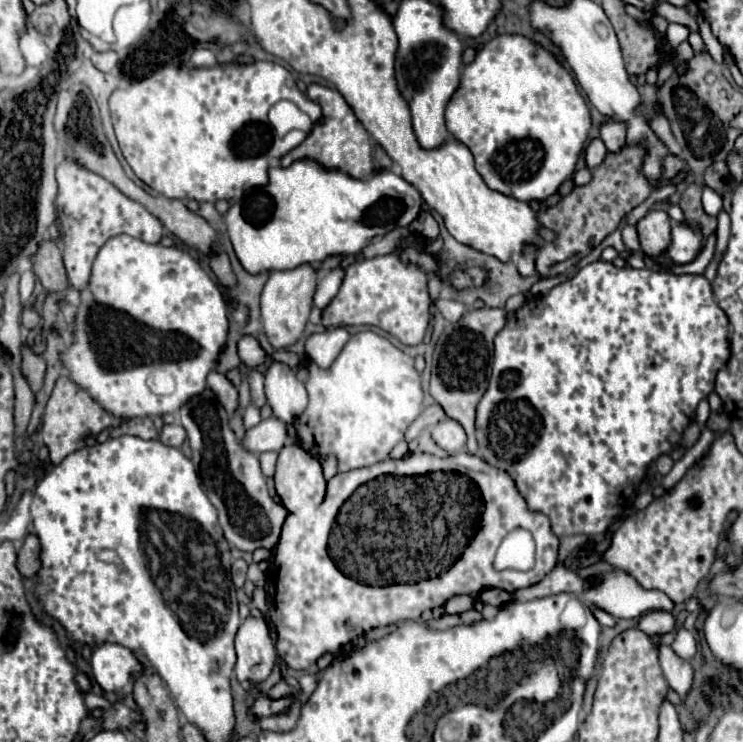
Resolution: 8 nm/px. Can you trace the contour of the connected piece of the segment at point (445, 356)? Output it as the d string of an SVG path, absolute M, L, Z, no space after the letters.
M481 308L469 310L459 322L447 324L435 344L433 370L431 370L431 396L439 402L449 418L455 418L467 430L467 450L477 454L475 440L475 406L487 390L487 378L491 376L493 358L493 338L505 326L505 310L501 308Z

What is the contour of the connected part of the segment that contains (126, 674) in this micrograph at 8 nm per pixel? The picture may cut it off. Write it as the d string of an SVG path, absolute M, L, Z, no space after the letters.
M101 644L93 650L93 658L91 658L91 668L93 668L93 676L99 682L99 686L105 692L119 692L125 684L129 684L133 680L135 674L141 674L145 670L145 666L135 658L135 654L119 644Z

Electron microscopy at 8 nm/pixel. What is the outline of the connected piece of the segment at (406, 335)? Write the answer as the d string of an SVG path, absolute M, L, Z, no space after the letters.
M397 254L357 260L345 270L339 294L323 310L323 326L377 326L403 344L421 344L431 320L427 274L415 264L403 264Z

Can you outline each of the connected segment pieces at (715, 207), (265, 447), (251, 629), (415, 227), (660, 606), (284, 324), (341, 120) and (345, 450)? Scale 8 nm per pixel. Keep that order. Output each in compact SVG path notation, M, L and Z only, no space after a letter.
M709 186L703 188L703 208L711 216L717 216L721 212L721 196L715 194L715 190L711 190Z
M275 416L261 420L255 428L249 428L245 432L245 438L241 440L241 446L251 452L251 454L261 454L275 450L279 452L287 444L287 432L285 432L285 422L277 420Z
M247 616L243 620L235 636L235 650L237 650L235 674L239 682L247 680L259 684L271 674L277 662L277 652L269 636L269 626L265 618Z
M421 212L419 218L415 218L415 222L411 222L409 230L417 232L417 234L423 234L429 240L439 238L439 224L437 224L437 220L429 212Z
M615 570L613 574L603 574L599 582L595 582L585 594L585 602L603 608L605 612L613 614L615 618L637 618L647 610L665 610L671 612L673 610L673 600L667 598L667 594L659 592L659 590L643 590L629 574Z
M301 264L293 270L271 272L261 294L261 320L263 320L263 332L273 348L281 350L285 346L295 344L303 336L315 288L317 288L317 268L313 268L311 264Z
M309 84L307 96L321 106L323 116L315 122L313 130L309 132L309 136L303 142L281 158L281 166L289 166L295 160L307 158L307 160L315 160L317 164L321 164L327 170L341 170L359 180L369 178L375 170L373 156L371 156L371 136L363 128L363 124L359 122L359 118L351 110L351 106L345 102L345 98L337 90L319 86L319 84Z
M371 330L353 334L329 368L319 368L309 360L305 360L303 366L307 368L305 386L309 392L309 404L295 422L299 446L315 458L335 456L339 472L349 472L387 460L389 452L403 440L405 430L421 412L421 376L413 366L413 358Z

